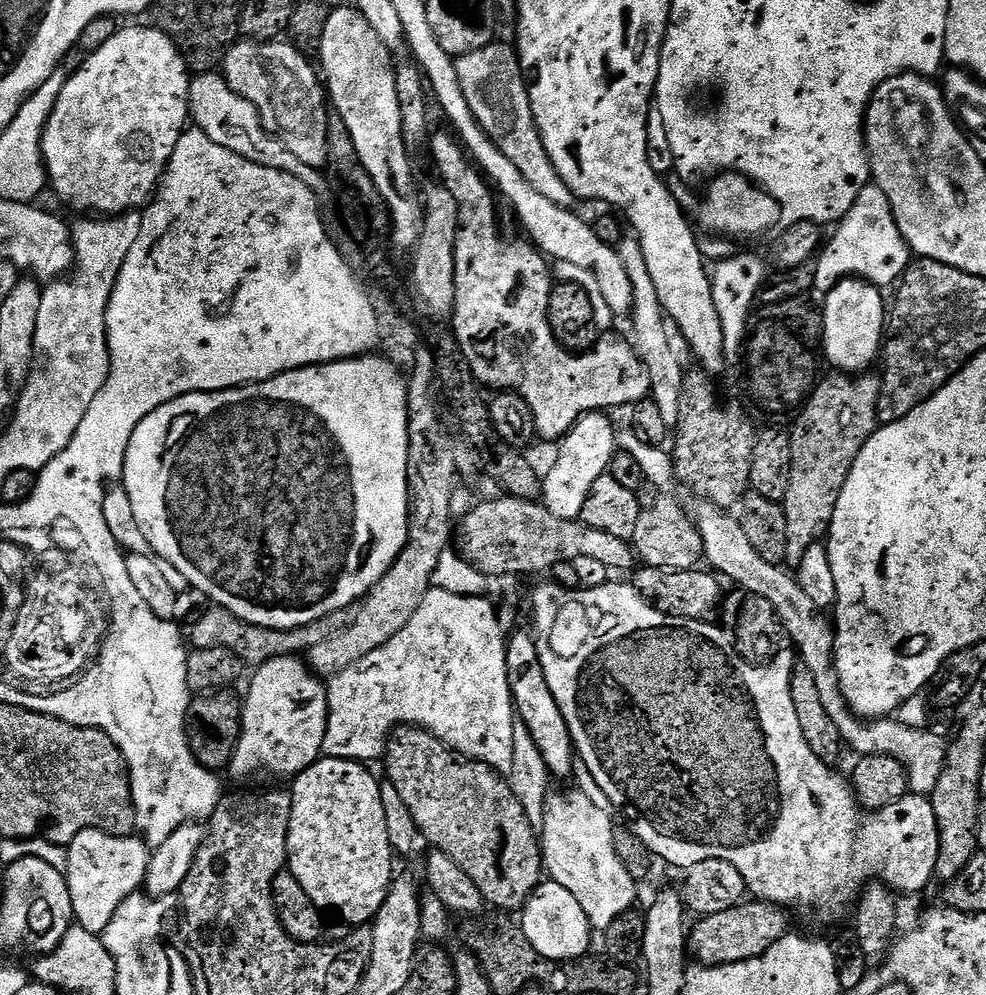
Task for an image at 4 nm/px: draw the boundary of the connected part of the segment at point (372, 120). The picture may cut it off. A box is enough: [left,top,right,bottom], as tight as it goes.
[318,6,424,250]

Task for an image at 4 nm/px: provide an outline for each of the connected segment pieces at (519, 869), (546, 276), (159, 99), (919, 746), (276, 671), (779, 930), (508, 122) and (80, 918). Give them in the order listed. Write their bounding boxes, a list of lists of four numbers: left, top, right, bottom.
[[383,726,546,909],[430,131,650,442],[44,26,190,218],[694,502,949,797],[226,655,328,786],[690,898,789,966],[456,42,574,208],[66,828,150,934]]

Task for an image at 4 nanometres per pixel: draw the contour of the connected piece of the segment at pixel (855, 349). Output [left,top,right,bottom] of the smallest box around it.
[822,278,886,374]

